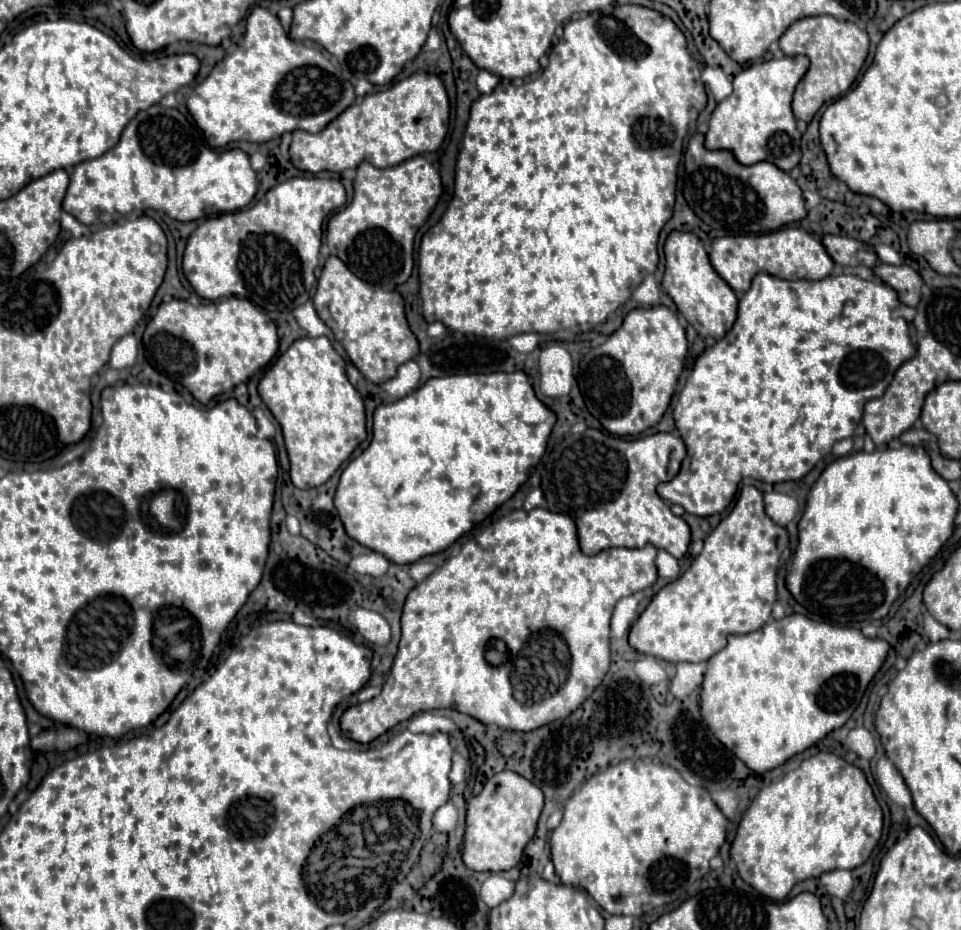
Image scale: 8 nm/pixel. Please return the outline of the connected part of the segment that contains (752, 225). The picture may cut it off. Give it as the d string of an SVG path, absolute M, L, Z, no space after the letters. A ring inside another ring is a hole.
M701 135L691 137L685 151L683 195L699 219L731 235L769 233L807 217L803 191L789 173L767 161L749 167L739 165L727 151L705 149Z

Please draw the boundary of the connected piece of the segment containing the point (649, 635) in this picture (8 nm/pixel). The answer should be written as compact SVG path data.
M745 485L731 513L713 529L705 539L703 551L691 563L691 567L673 583L667 583L647 605L641 617L629 631L629 645L639 653L659 657L663 661L701 663L709 661L719 649L723 649L727 635L743 635L761 629L771 619L773 603L777 601L777 567L783 551L789 547L789 533L777 525L767 513L763 493L753 485Z

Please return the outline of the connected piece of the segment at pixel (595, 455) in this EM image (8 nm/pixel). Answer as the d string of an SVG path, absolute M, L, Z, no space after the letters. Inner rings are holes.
M587 429L579 435L571 433L565 437L553 435L541 461L541 489L551 511L565 513L575 521L579 545L585 555L597 555L599 551L609 547L641 549L647 543L653 543L657 549L665 549L673 557L681 559L689 549L691 529L681 517L671 513L669 505L657 495L655 489L659 483L667 483L679 473L685 455L687 451L683 441L679 437L673 437L671 433L655 433L641 439L621 439L597 429Z

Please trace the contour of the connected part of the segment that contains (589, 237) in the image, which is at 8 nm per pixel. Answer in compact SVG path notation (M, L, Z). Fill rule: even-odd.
M617 5L613 7L611 13L597 13L597 15L587 15L583 19L577 21L569 21L565 25L563 37L559 39L559 43L551 49L549 53L549 65L547 69L541 73L541 77L525 81L521 85L513 85L511 81L503 79L493 93L489 95L481 95L473 105L471 105L471 117L463 135L463 149L457 157L457 169L455 169L455 195L451 205L447 207L445 215L441 217L441 221L431 227L423 239L421 239L421 247L419 247L419 281L421 281L421 297L423 297L423 317L433 323L433 321L441 321L443 325L447 325L447 329L451 331L459 331L459 333L475 333L481 337L493 337L493 339L511 339L513 335L519 333L555 333L561 329L569 329L573 333L581 333L581 331L591 331L599 325L603 325L607 321L607 315L615 313L617 307L621 307L629 297L631 291L647 277L653 275L659 263L659 255L657 255L657 239L661 229L665 227L665 223L673 217L673 207L675 207L675 181L677 181L677 169L679 169L679 161L681 161L681 153L683 153L683 139L689 131L689 125L693 121L697 121L699 113L705 109L707 105L707 93L705 93L705 85L701 81L701 69L699 65L691 59L689 49L687 49L687 39L685 35L679 31L679 27L665 15L661 15L655 9L649 7L641 7L641 5Z

